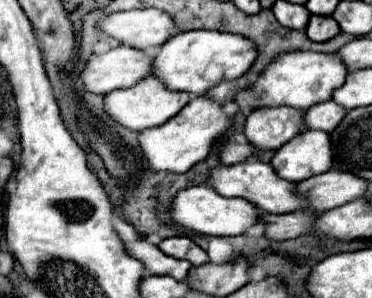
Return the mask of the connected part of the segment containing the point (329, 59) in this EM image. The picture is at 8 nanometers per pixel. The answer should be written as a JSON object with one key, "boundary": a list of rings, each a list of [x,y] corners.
{"boundary":[[[314,51],[282,53],[280,59],[276,59],[264,69],[264,73],[258,77],[258,81],[252,87],[238,91],[234,101],[238,105],[246,103],[252,109],[272,107],[272,105],[290,105],[298,109],[308,109],[316,103],[328,101],[334,89],[342,87],[342,83],[346,81],[346,75],[348,75],[346,65],[340,61],[338,53],[332,53],[332,55],[322,55]]]}

